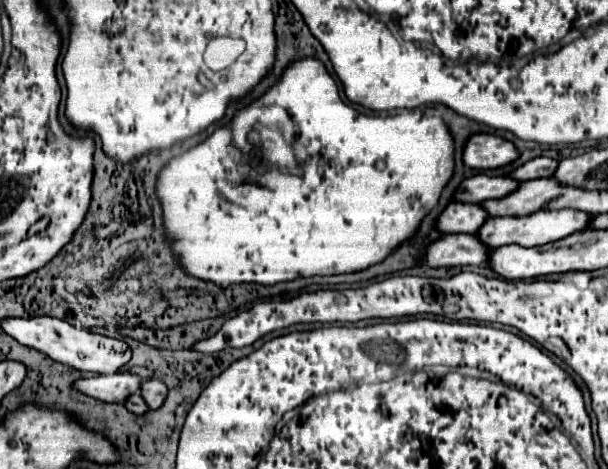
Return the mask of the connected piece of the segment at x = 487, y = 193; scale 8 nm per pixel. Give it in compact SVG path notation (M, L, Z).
M478 174L462 182L462 194L458 194L456 200L482 204L492 198L504 198L504 194L512 194L514 190L518 190L518 186L520 182L510 176Z

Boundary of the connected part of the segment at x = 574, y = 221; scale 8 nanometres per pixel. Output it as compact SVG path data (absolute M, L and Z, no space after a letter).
M562 208L562 210L540 210L536 214L528 214L524 218L488 218L486 224L480 228L478 236L484 240L490 248L500 248L506 244L520 244L520 246L542 246L548 242L562 240L574 232L582 232L590 226L592 214L572 210L572 208Z

